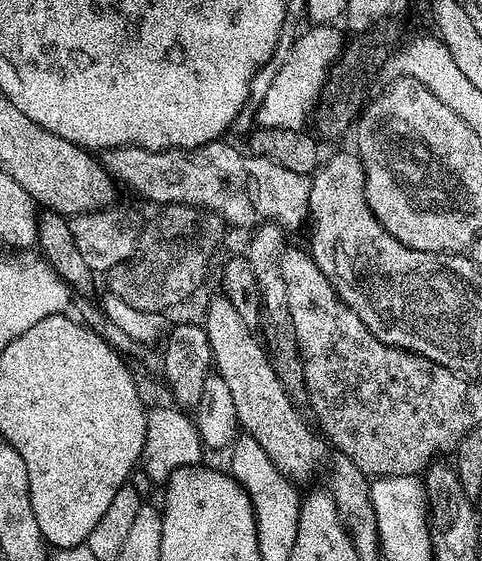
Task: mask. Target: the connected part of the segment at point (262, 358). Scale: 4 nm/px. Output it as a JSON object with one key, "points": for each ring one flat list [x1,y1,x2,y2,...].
{"points":[[224,295,216,296,210,299,205,309,203,324,211,343,216,374,227,383,231,399,235,402,238,426,255,439,263,451,267,451,267,457,284,477,294,483,302,483,321,465,322,438,313,437,314,430,309,430,297,414,294,400,274,371,262,338,260,341,251,326,239,319,239,311,235,311,231,299]]}

